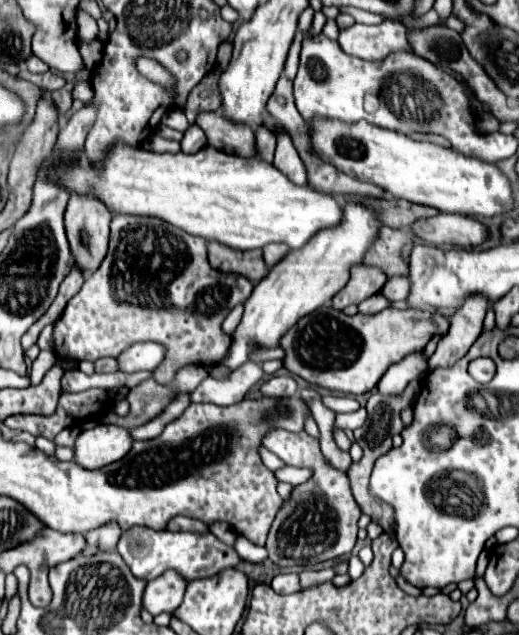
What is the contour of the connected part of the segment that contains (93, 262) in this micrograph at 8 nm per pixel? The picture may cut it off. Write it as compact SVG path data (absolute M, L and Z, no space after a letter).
M70 196L68 208L66 208L66 236L70 242L70 252L74 258L74 266L82 270L84 276L90 276L102 262L108 250L108 236L110 236L110 220L112 212L102 206L102 202L94 198L82 198L82 196Z

